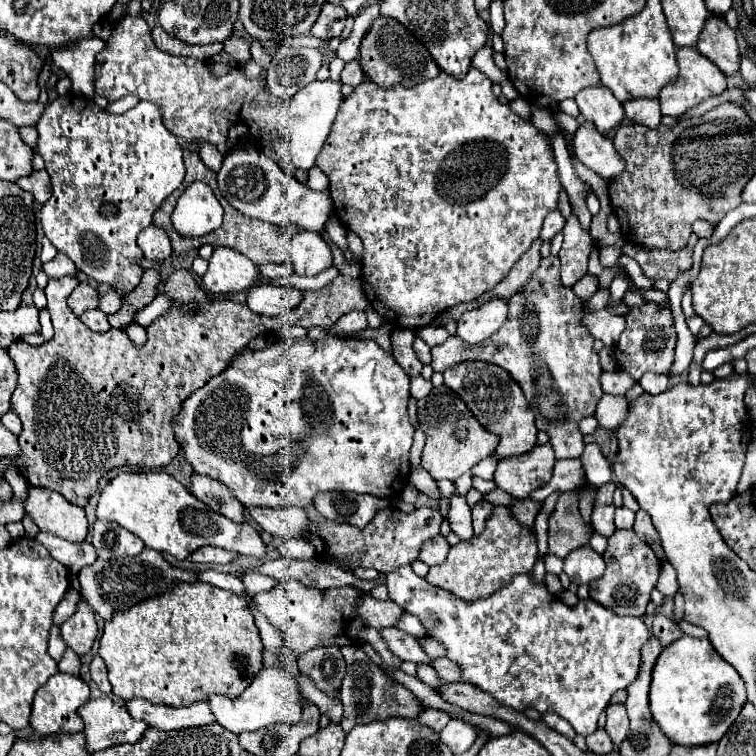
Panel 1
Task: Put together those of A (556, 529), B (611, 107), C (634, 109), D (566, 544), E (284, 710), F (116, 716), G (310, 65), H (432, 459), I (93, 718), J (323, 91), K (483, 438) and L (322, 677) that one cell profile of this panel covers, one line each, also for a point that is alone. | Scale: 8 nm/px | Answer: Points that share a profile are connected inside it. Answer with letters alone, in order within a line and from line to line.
A D
B
C
E
F I
G
H K
J
L

